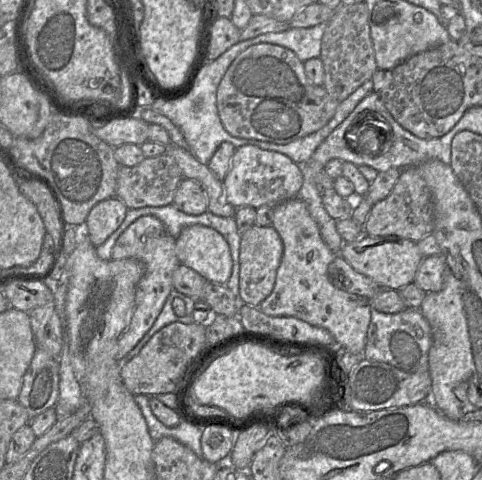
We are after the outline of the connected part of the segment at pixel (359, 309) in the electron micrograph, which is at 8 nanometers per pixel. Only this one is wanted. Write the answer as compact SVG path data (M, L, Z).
M298 197L278 204L273 208L271 226L282 240L283 255L273 290L259 305L260 311L268 316L294 317L324 328L335 340L335 345L330 347L342 346L362 355L371 319L370 300L342 291L330 282L327 269L338 253L331 251L323 241L306 204Z

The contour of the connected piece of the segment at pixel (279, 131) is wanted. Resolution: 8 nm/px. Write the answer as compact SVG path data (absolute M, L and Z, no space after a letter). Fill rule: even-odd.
M271 43L249 46L228 67L217 89L217 108L226 131L234 137L287 144L314 133L334 116L340 102L307 78L303 62L289 48Z

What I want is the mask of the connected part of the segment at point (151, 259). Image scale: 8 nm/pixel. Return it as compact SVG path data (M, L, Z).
M142 216L135 220L117 239L112 249L111 260L132 258L140 261L145 273L135 292L135 308L128 328L118 340L116 360L120 361L149 331L160 314L173 288L172 275L180 265L175 253L176 238L167 233L163 223L154 216Z

